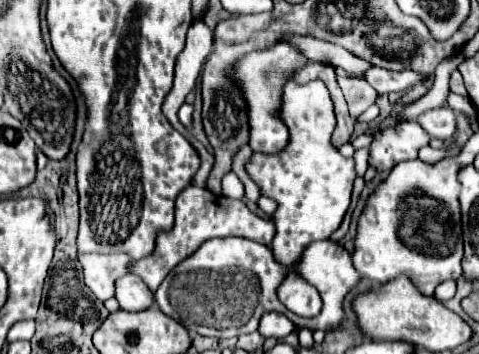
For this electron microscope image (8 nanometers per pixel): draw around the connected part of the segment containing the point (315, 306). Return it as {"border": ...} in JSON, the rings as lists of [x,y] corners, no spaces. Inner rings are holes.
{"border":[[[286,276],[282,288],[278,288],[278,298],[298,316],[316,316],[322,308],[318,290],[300,276]]]}

